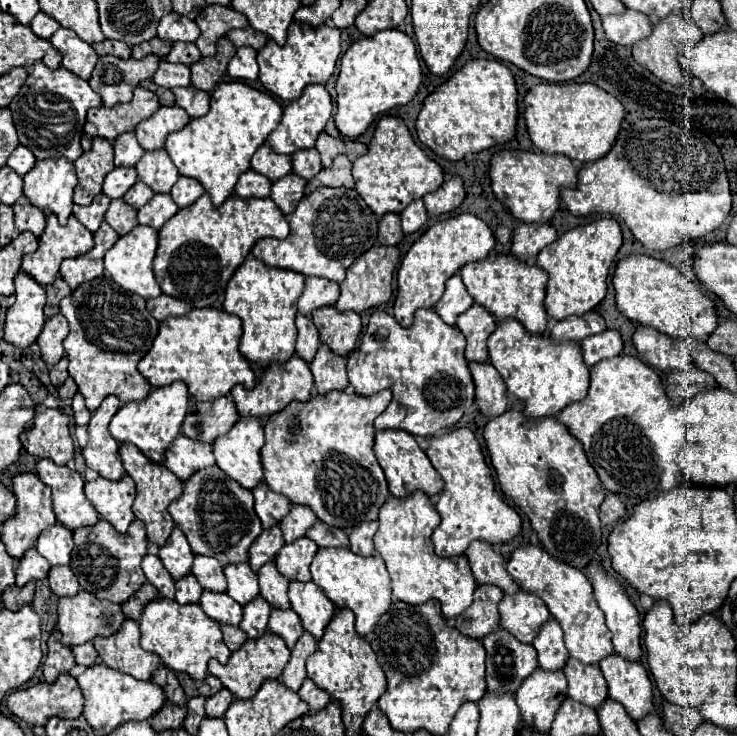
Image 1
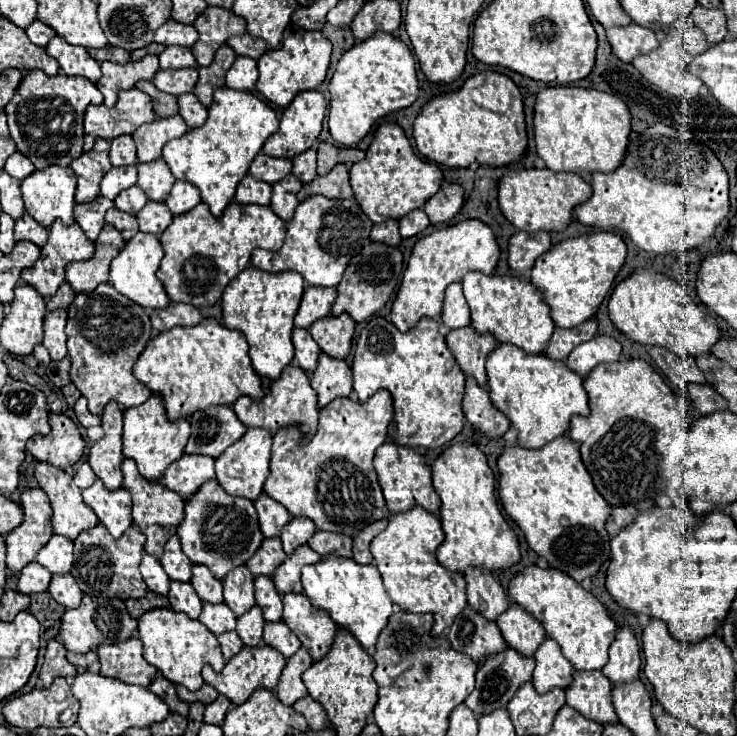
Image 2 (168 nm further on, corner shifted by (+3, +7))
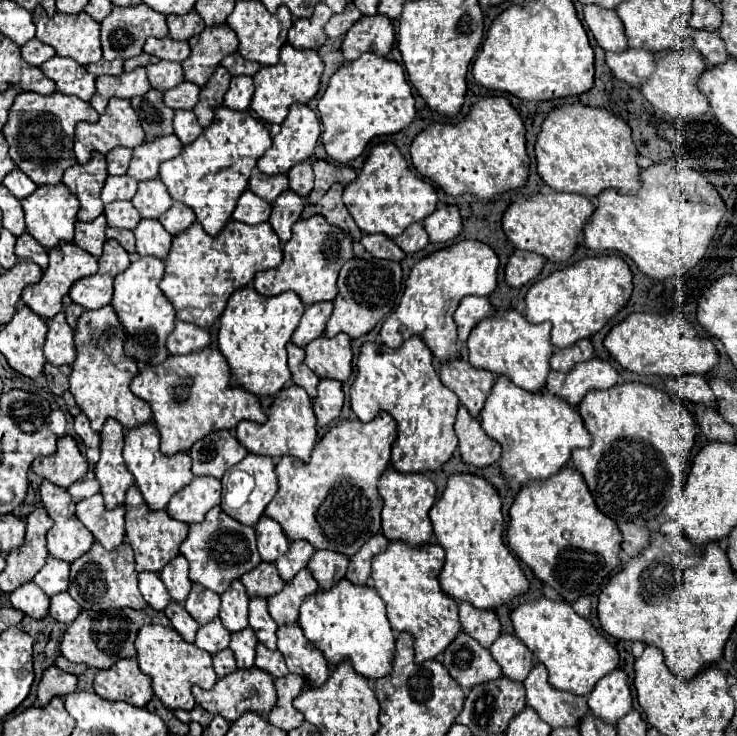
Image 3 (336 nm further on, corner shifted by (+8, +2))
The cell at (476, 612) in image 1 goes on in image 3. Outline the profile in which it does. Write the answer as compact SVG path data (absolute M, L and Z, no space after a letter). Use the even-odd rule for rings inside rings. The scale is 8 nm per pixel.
M463 630L443 652L443 664L463 688L501 676L501 666L493 660L491 652L475 642L475 638L469 638Z

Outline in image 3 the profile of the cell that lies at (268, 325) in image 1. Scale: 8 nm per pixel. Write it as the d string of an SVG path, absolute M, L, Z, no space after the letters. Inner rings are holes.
M243 286L229 296L219 318L219 350L227 358L237 384L257 396L275 396L291 382L285 344L291 340L303 310L303 302L291 290L265 298L263 294L257 294L253 286Z

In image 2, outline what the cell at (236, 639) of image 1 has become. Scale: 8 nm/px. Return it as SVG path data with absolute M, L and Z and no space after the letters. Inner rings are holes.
M230 631L230 633L222 633L222 635L218 635L218 643L220 643L220 647L222 647L222 655L224 655L226 661L232 659L232 657L242 649L242 641L238 639L236 631Z

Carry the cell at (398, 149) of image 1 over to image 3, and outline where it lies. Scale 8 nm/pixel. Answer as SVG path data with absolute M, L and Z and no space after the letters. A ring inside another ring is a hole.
M381 142L371 148L359 176L345 186L343 202L359 230L367 234L381 232L395 238L411 222L421 222L437 208L437 192L431 182L425 182L407 166L407 160L395 144Z

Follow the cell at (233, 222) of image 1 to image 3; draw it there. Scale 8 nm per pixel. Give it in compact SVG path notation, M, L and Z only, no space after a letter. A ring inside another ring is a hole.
M229 220L217 236L209 236L203 230L203 226L199 226L199 222L193 222L193 226L189 226L189 230L183 230L183 234L173 236L169 254L165 258L165 276L159 282L159 288L173 304L179 320L209 328L221 316L221 312L227 304L227 296L233 294L233 290L249 284L253 280L255 272L275 268L279 262L281 262L281 242L279 242L277 234L273 232L273 228L269 226L269 222L249 226L249 224L243 224L237 220Z

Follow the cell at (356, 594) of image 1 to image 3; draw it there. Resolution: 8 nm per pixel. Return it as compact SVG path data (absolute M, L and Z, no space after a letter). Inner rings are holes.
M347 578L337 580L329 590L317 590L305 596L299 608L299 624L309 642L323 650L331 664L349 658L353 668L369 680L381 678L391 670L395 638L385 614L385 602L371 586L353 584Z

